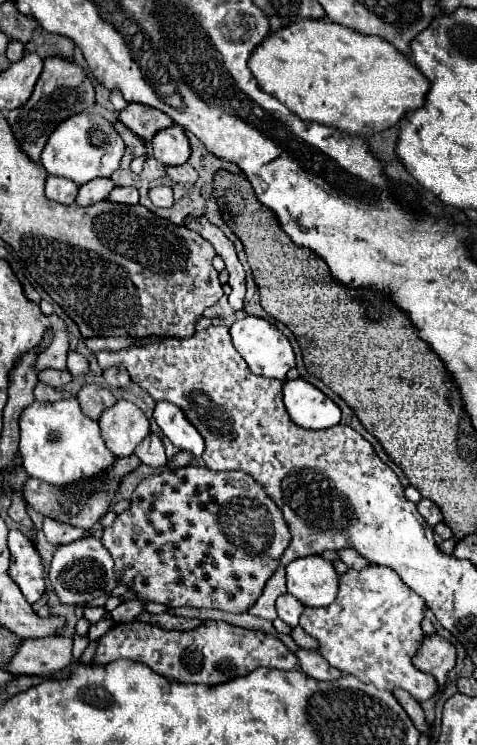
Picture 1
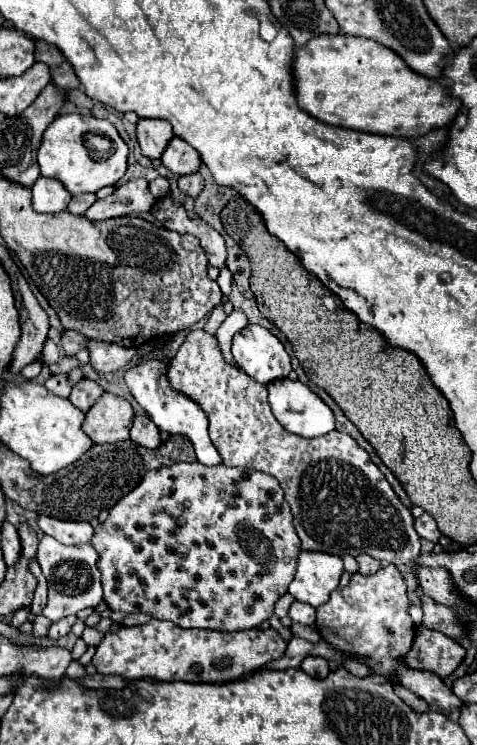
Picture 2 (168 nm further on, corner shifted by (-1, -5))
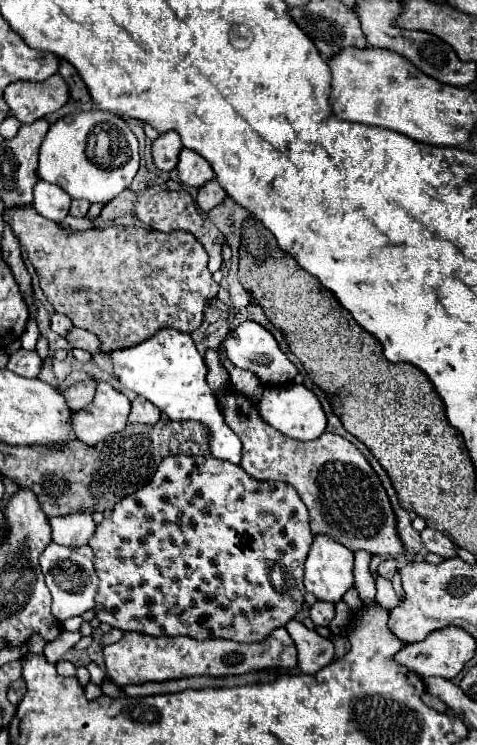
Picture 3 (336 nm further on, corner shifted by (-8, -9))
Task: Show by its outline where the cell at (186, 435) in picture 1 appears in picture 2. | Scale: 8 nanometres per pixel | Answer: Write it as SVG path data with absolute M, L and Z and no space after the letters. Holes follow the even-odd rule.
M156 339L150 345L152 345L152 349L142 355L142 363L124 371L124 381L130 389L130 393L142 405L142 409L148 413L148 417L158 425L158 429L162 429L170 435L174 435L174 433L186 435L192 441L200 463L204 463L204 465L222 463L218 449L214 449L214 443L208 437L208 421L206 421L206 413L202 413L202 407L196 401L190 401L190 397L182 397L182 393L174 393L174 389L170 389L170 383L166 381L170 357L166 357L164 347L168 345L168 339Z

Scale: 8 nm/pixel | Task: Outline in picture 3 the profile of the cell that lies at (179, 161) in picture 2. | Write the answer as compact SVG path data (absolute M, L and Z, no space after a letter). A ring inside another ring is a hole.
M183 149L179 153L177 173L179 173L179 181L191 187L201 187L209 179L213 179L213 169L209 169L209 163L203 157L197 157L197 153L189 149Z

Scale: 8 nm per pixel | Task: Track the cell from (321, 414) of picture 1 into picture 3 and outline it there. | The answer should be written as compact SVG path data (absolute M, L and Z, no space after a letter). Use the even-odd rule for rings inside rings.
M289 383L279 387L267 387L259 401L259 413L271 427L277 427L281 433L301 441L319 439L327 429L327 417L321 409L321 403L315 397L315 393L311 393L305 385Z

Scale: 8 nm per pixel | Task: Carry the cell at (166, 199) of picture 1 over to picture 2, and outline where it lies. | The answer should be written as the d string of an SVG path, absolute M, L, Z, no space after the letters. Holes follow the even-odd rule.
M156 177L154 181L150 181L150 193L158 199L158 197L166 197L168 193L170 193L170 185L168 185L168 181L164 179L164 177Z

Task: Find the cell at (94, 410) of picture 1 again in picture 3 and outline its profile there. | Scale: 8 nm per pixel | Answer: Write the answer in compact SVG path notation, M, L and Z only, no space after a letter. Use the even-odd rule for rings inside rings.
M77 383L75 387L67 389L65 393L65 401L73 411L81 411L85 409L93 397L95 397L95 383Z

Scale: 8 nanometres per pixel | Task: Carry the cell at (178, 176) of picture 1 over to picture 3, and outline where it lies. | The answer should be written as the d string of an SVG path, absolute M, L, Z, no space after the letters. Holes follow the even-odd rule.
M215 179L207 181L207 185L199 187L197 191L199 191L199 193L197 193L197 205L199 205L201 211L205 211L205 213L211 211L215 205L219 205L219 203L225 199L225 193L223 193L221 185L217 185Z

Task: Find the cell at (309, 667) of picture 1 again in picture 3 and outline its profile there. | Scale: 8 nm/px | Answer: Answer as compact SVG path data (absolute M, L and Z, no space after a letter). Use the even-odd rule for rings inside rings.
M291 619L285 629L289 631L289 635L293 637L297 651L299 651L299 669L303 673L317 673L323 667L327 667L329 663L335 661L333 655L333 643L331 639L321 637L317 631L307 629L303 623L299 623L297 619Z

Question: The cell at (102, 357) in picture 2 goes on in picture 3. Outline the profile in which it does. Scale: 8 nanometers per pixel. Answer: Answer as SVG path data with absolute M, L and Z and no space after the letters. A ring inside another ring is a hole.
M77 327L71 329L71 333L67 335L67 341L69 341L71 347L79 347L83 351L89 351L91 355L103 355L101 341L93 333L89 333L85 329L77 329Z

